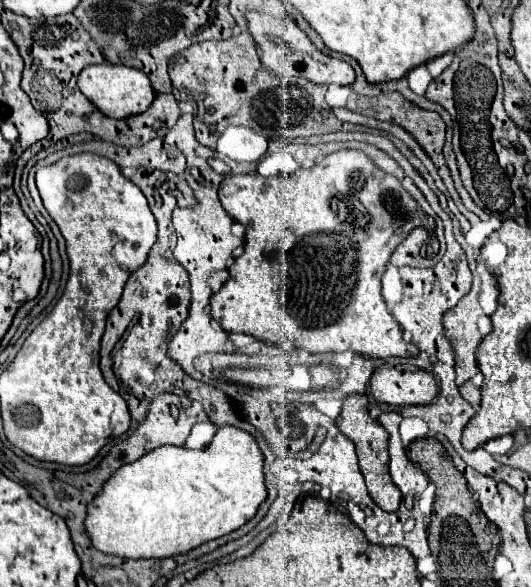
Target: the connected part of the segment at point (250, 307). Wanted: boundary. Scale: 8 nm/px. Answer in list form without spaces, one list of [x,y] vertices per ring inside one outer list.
[[[339,150],[325,156],[313,168],[299,168],[295,174],[279,174],[279,176],[261,176],[261,174],[227,174],[219,186],[219,200],[227,214],[245,226],[245,246],[243,256],[239,256],[229,266],[229,280],[223,288],[211,296],[211,316],[221,324],[229,334],[249,334],[263,342],[273,344],[291,344],[293,348],[303,348],[313,354],[323,352],[357,352],[369,358],[389,358],[389,356],[417,356],[417,348],[411,342],[405,342],[401,336],[401,328],[397,320],[389,314],[385,300],[381,296],[381,276],[385,264],[393,250],[403,242],[403,238],[417,226],[425,226],[429,216],[417,206],[417,202],[409,196],[409,192],[399,184],[399,180],[381,168],[377,168],[361,150]]]

